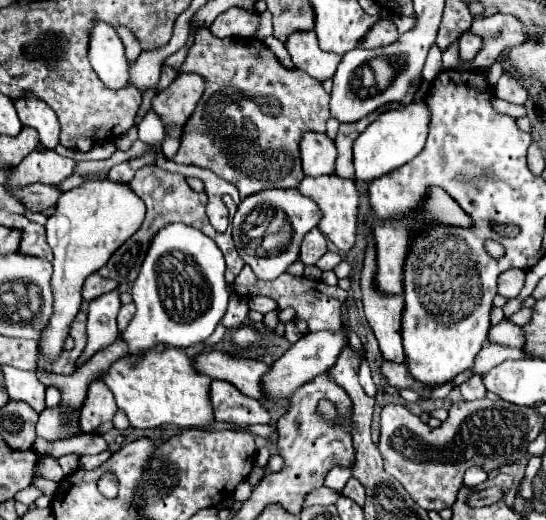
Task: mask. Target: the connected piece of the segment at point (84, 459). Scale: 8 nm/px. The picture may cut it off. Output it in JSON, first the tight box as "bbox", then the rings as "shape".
{"bbox":[79,448,111,470],"shape":[[[107,448],[105,452],[101,452],[101,454],[95,454],[95,456],[81,456],[81,458],[79,458],[79,468],[85,468],[85,470],[97,468],[97,466],[101,466],[105,460],[109,460],[109,456],[111,456],[111,450],[109,450],[109,448]]]}

